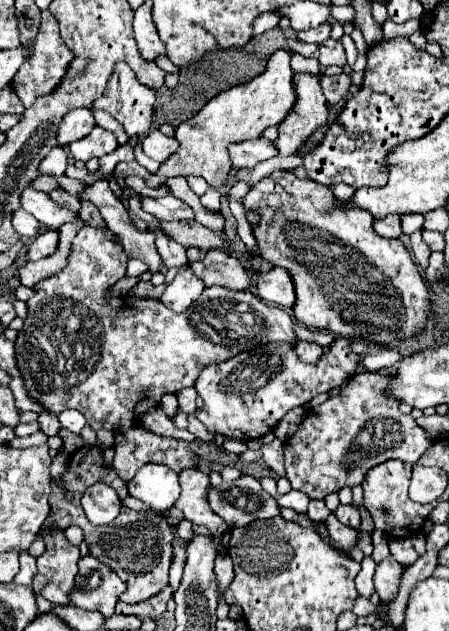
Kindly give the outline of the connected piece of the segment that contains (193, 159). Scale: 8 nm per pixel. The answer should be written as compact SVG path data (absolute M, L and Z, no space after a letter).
M284 48L276 50L260 76L256 76L246 84L238 84L216 94L194 118L182 122L176 128L180 148L146 182L152 188L156 188L162 186L166 178L194 174L202 176L210 186L222 186L228 178L228 172L232 170L228 158L228 144L262 136L262 132L268 126L278 126L294 108L296 86L294 86L294 70L290 68L290 58L292 58L290 50Z

